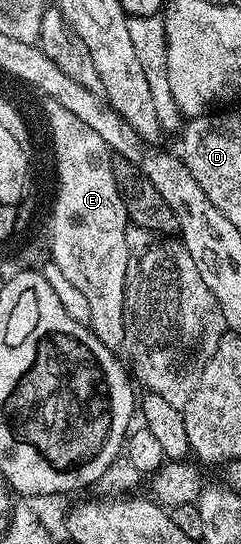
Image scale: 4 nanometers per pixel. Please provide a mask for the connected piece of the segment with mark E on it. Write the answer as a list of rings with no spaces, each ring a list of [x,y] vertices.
[[[51,101],[47,106],[50,112],[51,123],[55,127],[55,139],[59,143],[59,163],[62,171],[62,195],[51,210],[51,255],[50,262],[65,273],[70,283],[85,297],[89,304],[89,317],[86,322],[91,332],[101,341],[101,345],[112,349],[122,348],[125,341],[125,313],[123,302],[125,301],[125,269],[127,268],[127,242],[125,233],[129,226],[129,220],[125,213],[125,205],[121,201],[121,193],[117,193],[117,181],[113,181],[112,152],[101,136],[85,121],[80,121],[65,109],[65,105],[57,105],[57,101]]]

